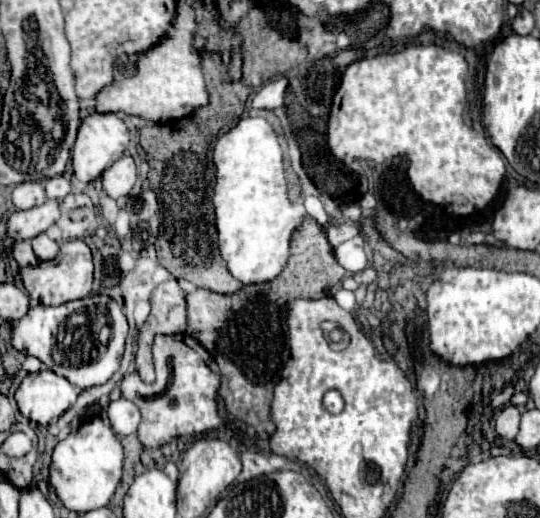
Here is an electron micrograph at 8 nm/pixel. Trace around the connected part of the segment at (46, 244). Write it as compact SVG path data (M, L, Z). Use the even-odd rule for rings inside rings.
M46 234L34 236L32 238L32 248L34 248L34 252L40 260L48 260L48 258L56 256L56 252L58 252L58 244L54 240L50 240Z

